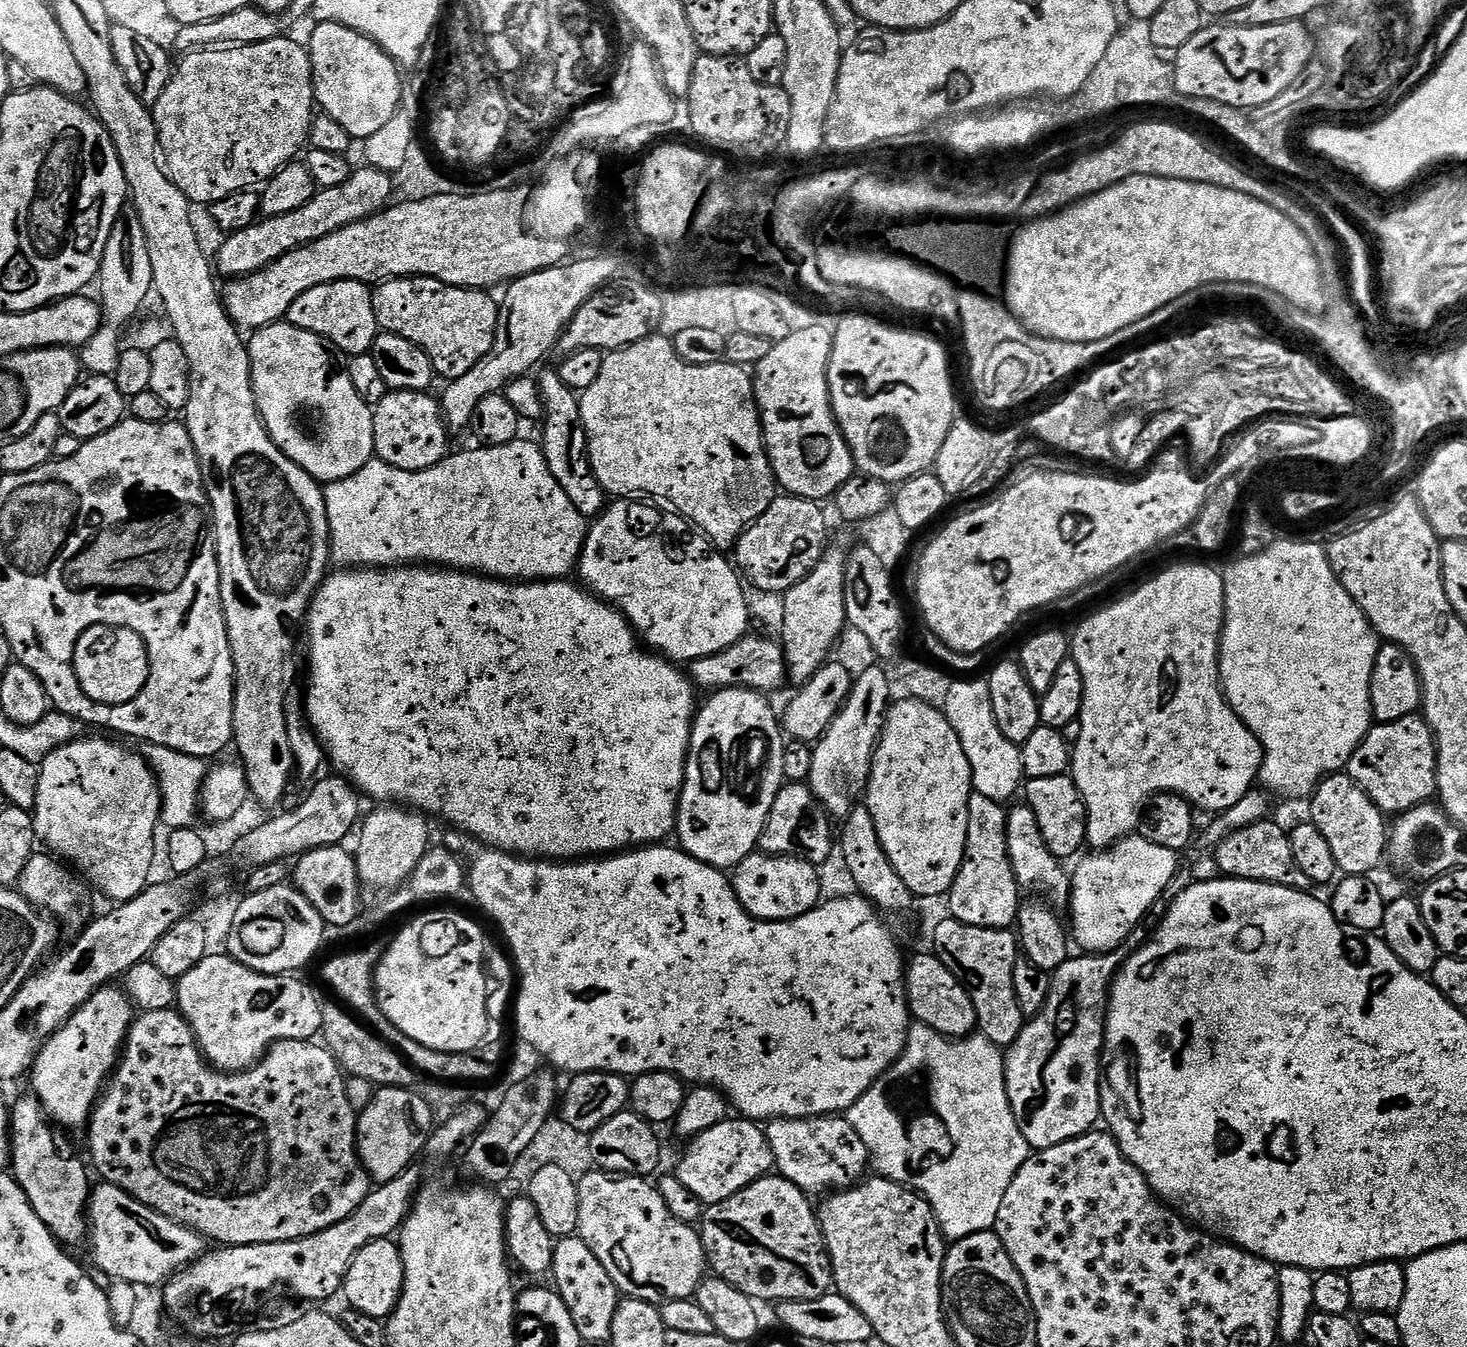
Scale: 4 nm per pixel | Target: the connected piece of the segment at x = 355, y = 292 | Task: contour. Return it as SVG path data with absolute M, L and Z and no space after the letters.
M357 280L326 282L294 298L286 320L302 330L310 330L310 334L318 334L345 357L367 356L372 351L374 338L381 331L374 314L372 293L369 285Z

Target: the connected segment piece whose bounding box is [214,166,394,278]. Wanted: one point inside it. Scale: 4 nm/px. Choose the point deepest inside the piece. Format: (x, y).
(369, 190)

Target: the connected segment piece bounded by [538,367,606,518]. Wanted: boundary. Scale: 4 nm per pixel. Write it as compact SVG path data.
M545 367L544 373L538 376L542 402L544 403L544 437L539 437L538 443L544 449L546 466L550 466L550 474L554 474L554 482L562 486L566 498L574 502L574 510L585 518L595 518L606 507L606 493L592 473L592 464L588 461L588 439L582 422L580 398L577 392L566 382L562 382L559 371L555 367Z

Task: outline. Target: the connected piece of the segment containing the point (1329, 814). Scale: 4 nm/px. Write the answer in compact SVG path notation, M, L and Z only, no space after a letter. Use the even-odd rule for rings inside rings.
M1347 771L1333 772L1324 777L1310 797L1312 816L1310 823L1322 830L1330 851L1334 854L1337 869L1344 876L1367 876L1375 873L1380 863L1385 863L1388 851L1390 824L1367 794L1354 782Z

